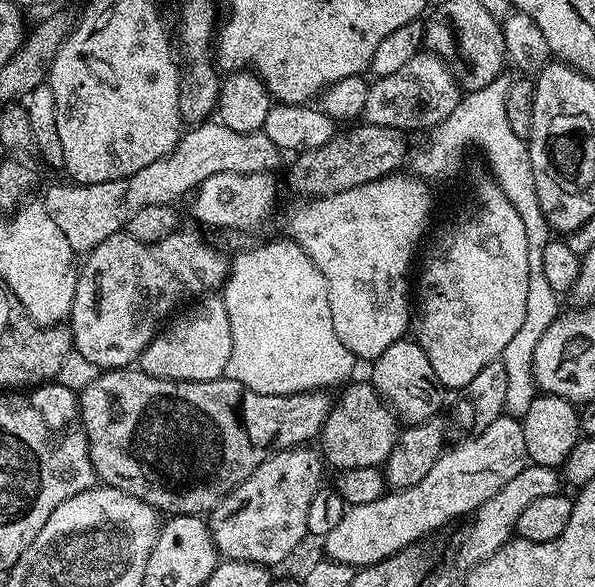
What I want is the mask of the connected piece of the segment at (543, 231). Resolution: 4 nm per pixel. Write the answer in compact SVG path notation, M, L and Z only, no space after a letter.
M500 76L479 90L463 93L462 99L452 108L452 116L442 122L442 130L434 134L434 146L426 152L426 158L438 166L438 158L446 158L446 150L450 150L450 142L458 146L464 142L469 148L479 146L486 162L490 165L493 181L498 183L500 192L516 208L520 221L524 223L524 236L528 236L528 300L524 311L524 324L520 324L516 336L512 336L508 348L504 348L501 362L508 378L505 413L511 418L522 419L528 412L528 404L536 396L534 373L532 372L532 356L536 356L536 344L540 344L540 336L548 332L554 319L560 313L560 296L544 280L544 248L552 241L552 231L540 208L540 196L536 196L536 176L532 176L530 151L527 139L516 136L508 124L508 116L504 116L504 100L508 100L508 88L511 79Z

